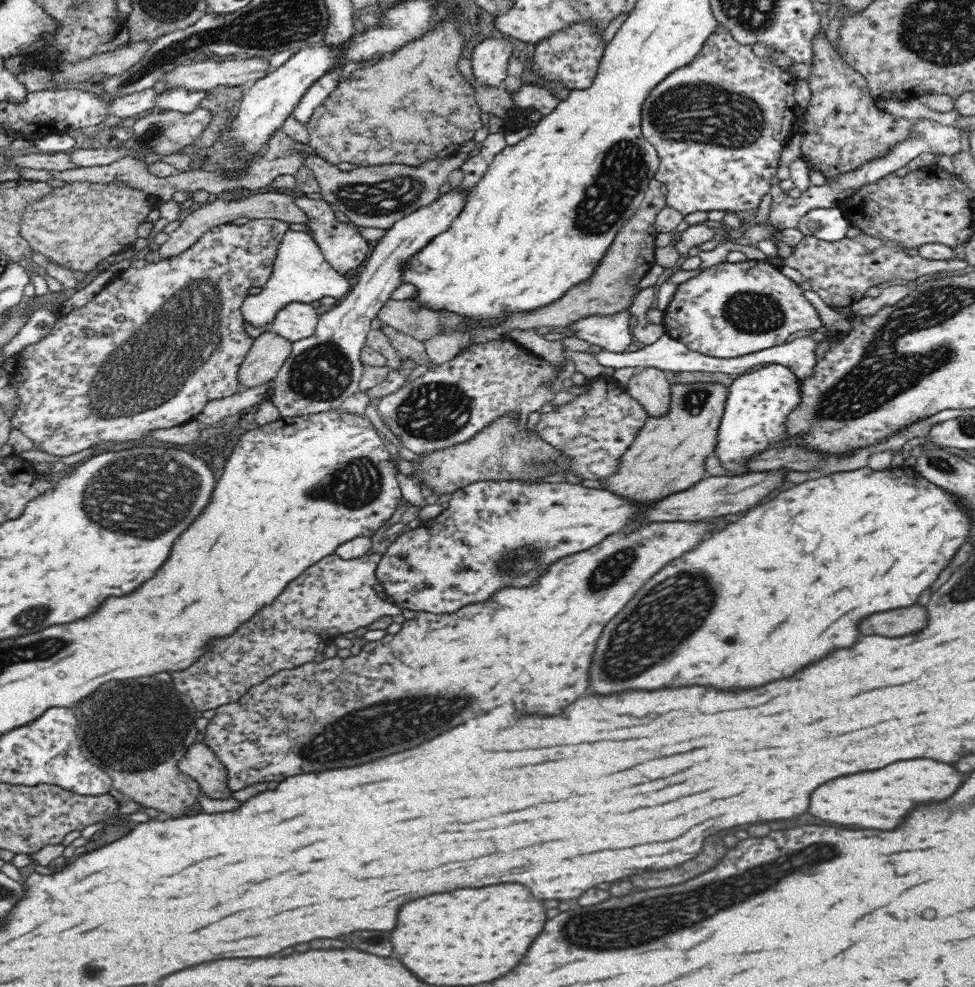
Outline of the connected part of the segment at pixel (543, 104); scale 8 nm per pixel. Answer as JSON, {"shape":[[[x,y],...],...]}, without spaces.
{"shape":[[[524,82],[521,87],[513,93],[509,93],[511,99],[522,109],[526,107],[534,107],[546,116],[551,113],[559,103],[554,93],[550,92],[546,86],[532,84],[532,82]]]}

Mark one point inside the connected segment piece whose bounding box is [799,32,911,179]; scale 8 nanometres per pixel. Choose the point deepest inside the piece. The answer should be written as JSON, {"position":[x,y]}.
{"position":[842,127]}

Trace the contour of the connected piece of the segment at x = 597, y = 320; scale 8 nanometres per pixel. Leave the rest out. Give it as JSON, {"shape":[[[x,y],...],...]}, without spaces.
{"shape":[[[630,309],[621,311],[614,316],[582,318],[569,324],[565,330],[569,328],[580,340],[601,346],[610,352],[626,352],[626,348],[634,342],[630,333],[632,316]]]}

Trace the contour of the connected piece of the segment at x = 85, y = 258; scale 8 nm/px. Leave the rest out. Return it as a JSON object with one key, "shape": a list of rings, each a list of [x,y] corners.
{"shape":[[[71,182],[53,188],[37,201],[28,203],[20,219],[20,234],[34,252],[42,253],[49,261],[84,274],[95,273],[100,261],[126,251],[140,236],[140,226],[159,202],[158,198],[128,187],[124,183]]]}

